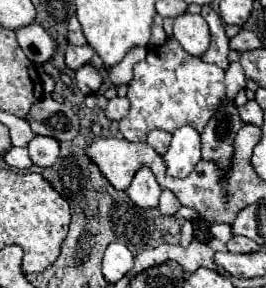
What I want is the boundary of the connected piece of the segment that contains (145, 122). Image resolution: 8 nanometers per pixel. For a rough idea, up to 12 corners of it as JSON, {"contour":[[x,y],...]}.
{"contour":[[175,37],[149,49],[119,131],[201,133],[225,101],[221,67]]}

